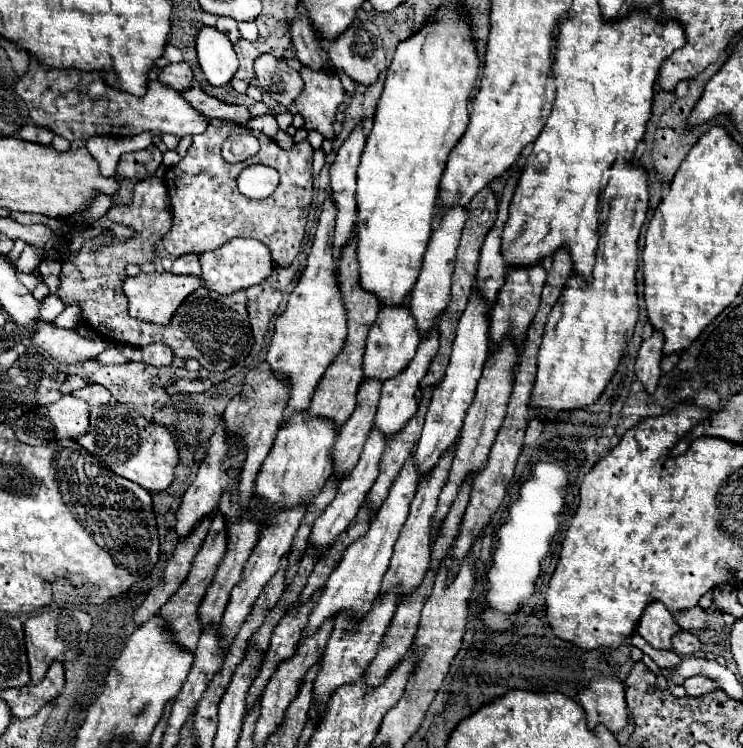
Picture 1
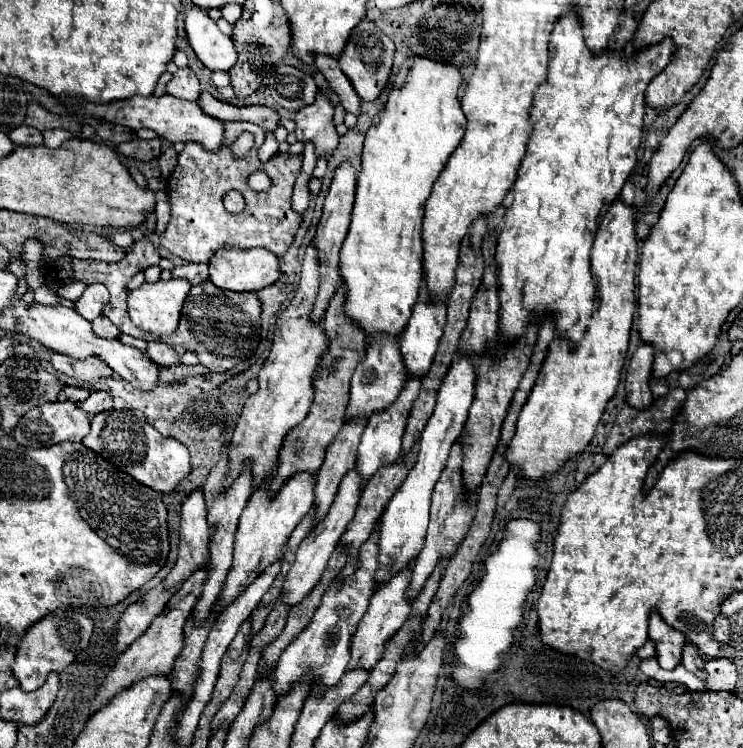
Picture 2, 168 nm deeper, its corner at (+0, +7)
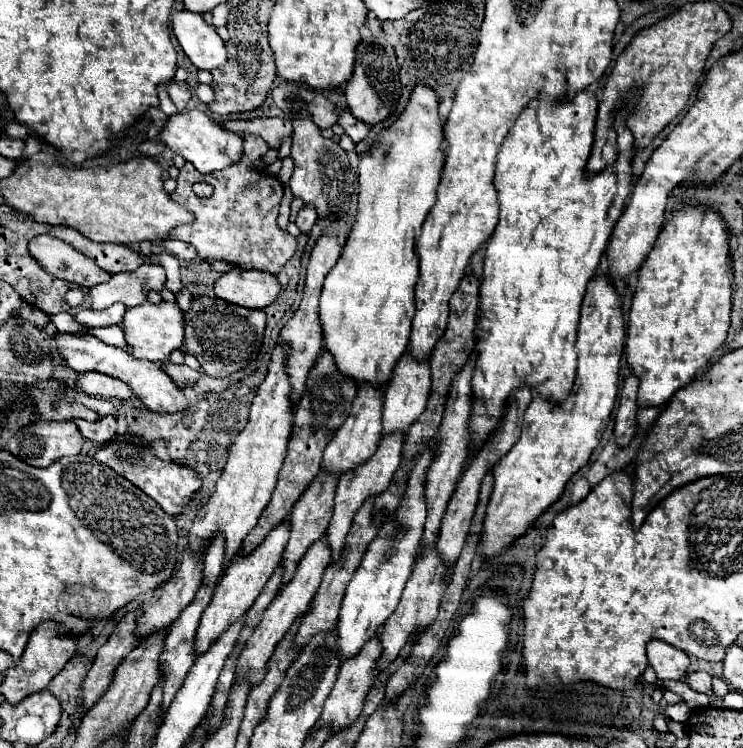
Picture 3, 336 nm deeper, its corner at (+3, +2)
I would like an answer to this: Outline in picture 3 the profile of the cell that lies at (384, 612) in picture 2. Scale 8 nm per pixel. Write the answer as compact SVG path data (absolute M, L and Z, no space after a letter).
M379 634L377 638L373 638L373 642L369 642L369 646L365 646L365 650L361 650L361 654L357 654L357 658L349 658L349 662L343 662L341 664L341 670L339 670L339 676L337 676L337 682L329 694L329 698L325 700L323 704L323 714L321 718L317 720L315 728L323 726L323 724L331 724L333 730L339 730L343 726L349 726L353 724L353 720L359 716L361 712L361 706L363 706L363 700L365 700L365 694L369 692L369 686L373 686L375 678L377 678L377 664L379 664L379 658L381 658L381 640L379 640Z

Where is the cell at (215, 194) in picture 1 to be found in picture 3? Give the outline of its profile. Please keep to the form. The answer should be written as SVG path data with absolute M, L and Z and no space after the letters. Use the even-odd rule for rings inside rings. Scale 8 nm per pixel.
M243 136L243 154L237 164L217 170L213 174L201 174L191 162L179 170L177 188L171 194L173 202L179 202L185 210L195 216L193 224L177 226L171 230L169 238L191 244L197 250L199 260L215 262L225 260L235 266L253 266L271 274L277 274L285 262L293 256L297 248L297 238L293 238L287 230L279 228L279 202L283 198L281 182L253 168L253 162L261 158L261 152L267 152L267 142L259 136ZM195 182L207 182L215 188L211 198L199 198L193 192Z

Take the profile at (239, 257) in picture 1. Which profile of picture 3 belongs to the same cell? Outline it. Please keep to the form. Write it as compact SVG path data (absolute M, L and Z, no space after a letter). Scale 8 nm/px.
M231 268L229 272L221 274L219 280L215 282L215 296L217 298L223 298L227 302L233 302L233 304L239 304L239 306L245 306L245 308L265 308L269 306L271 302L275 302L277 294L279 294L281 286L279 286L279 280L275 274L265 274L263 270L243 270L243 268Z

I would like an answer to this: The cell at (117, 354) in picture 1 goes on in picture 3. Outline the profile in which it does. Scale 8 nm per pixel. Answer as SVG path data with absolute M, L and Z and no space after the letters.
M57 332L53 336L53 340L55 340L55 346L57 346L61 358L65 360L65 364L69 368L73 368L75 372L95 370L95 372L103 372L103 374L109 374L113 378L119 378L121 382L125 382L133 390L133 394L151 412L179 412L179 410L187 408L187 400L177 390L177 384L155 362L145 362L145 360L139 360L139 358L133 358L133 354L129 354L127 350L105 344L105 342L101 342L99 338L95 338L91 334Z

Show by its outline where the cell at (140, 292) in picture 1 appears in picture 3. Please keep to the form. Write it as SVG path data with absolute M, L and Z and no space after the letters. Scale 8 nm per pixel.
M165 300L161 304L143 302L141 306L129 308L125 312L121 328L125 332L129 352L135 358L145 358L151 362L165 362L169 352L175 348L181 348L183 344L183 310L177 306L177 302L165 302Z

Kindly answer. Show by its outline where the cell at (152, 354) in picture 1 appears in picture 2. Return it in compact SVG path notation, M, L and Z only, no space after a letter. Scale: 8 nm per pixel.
M150 341L146 355L160 367L170 367L170 365L180 365L180 355L166 343L162 341Z

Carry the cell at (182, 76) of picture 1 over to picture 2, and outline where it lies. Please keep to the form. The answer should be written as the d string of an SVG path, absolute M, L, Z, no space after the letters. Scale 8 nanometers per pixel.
M190 67L186 69L178 69L174 73L174 77L170 79L166 91L178 99L188 99L188 101L198 101L200 97L200 83L196 79L196 75L192 73Z

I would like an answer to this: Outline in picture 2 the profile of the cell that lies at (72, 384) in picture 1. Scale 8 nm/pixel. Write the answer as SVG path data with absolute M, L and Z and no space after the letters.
M64 387L58 393L58 401L74 401L74 403L82 403L88 399L88 391L86 389L76 389L76 387Z

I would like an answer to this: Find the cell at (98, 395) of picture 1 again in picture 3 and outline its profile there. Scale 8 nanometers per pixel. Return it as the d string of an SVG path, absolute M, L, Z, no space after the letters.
M111 414L99 416L99 420L95 420L95 422L87 422L87 420L81 420L81 418L75 418L73 422L77 424L79 432L97 446L109 442L117 434L117 420Z

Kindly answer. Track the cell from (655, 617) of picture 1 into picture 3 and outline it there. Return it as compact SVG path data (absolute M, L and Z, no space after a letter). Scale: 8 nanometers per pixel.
M651 640L647 644L647 658L661 680L681 680L689 668L689 656L661 640Z

